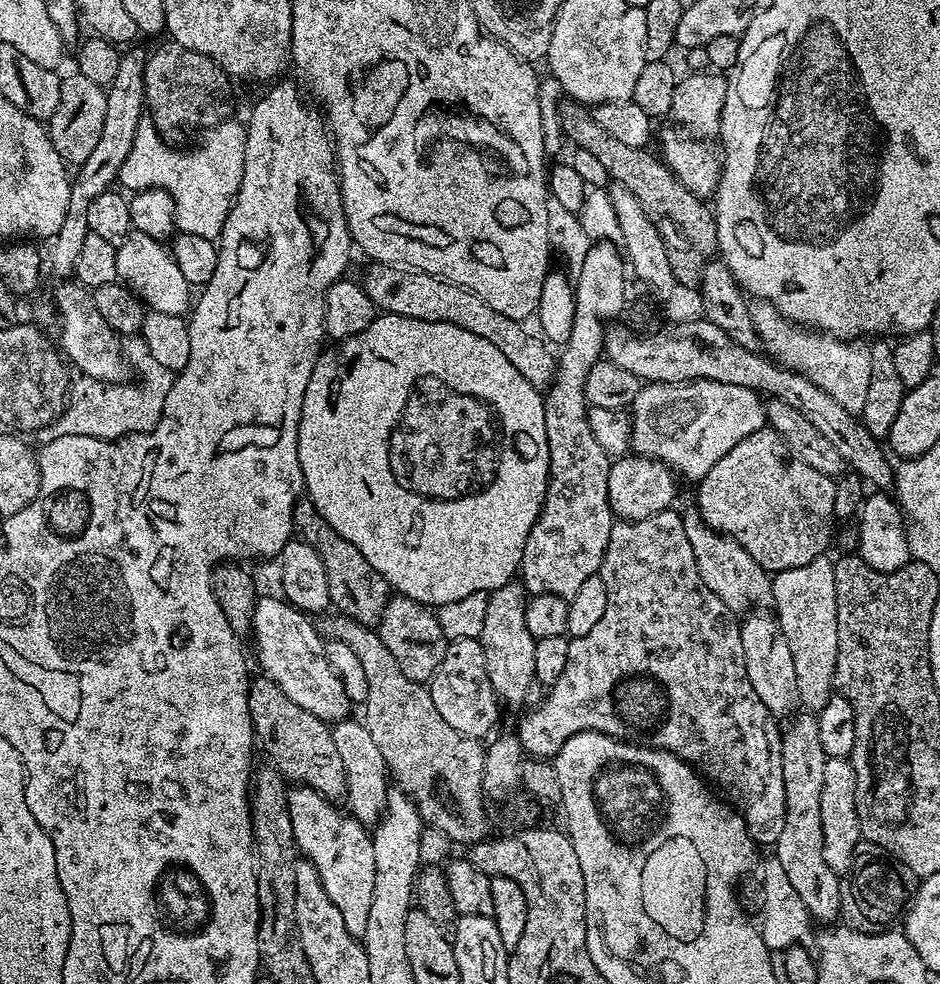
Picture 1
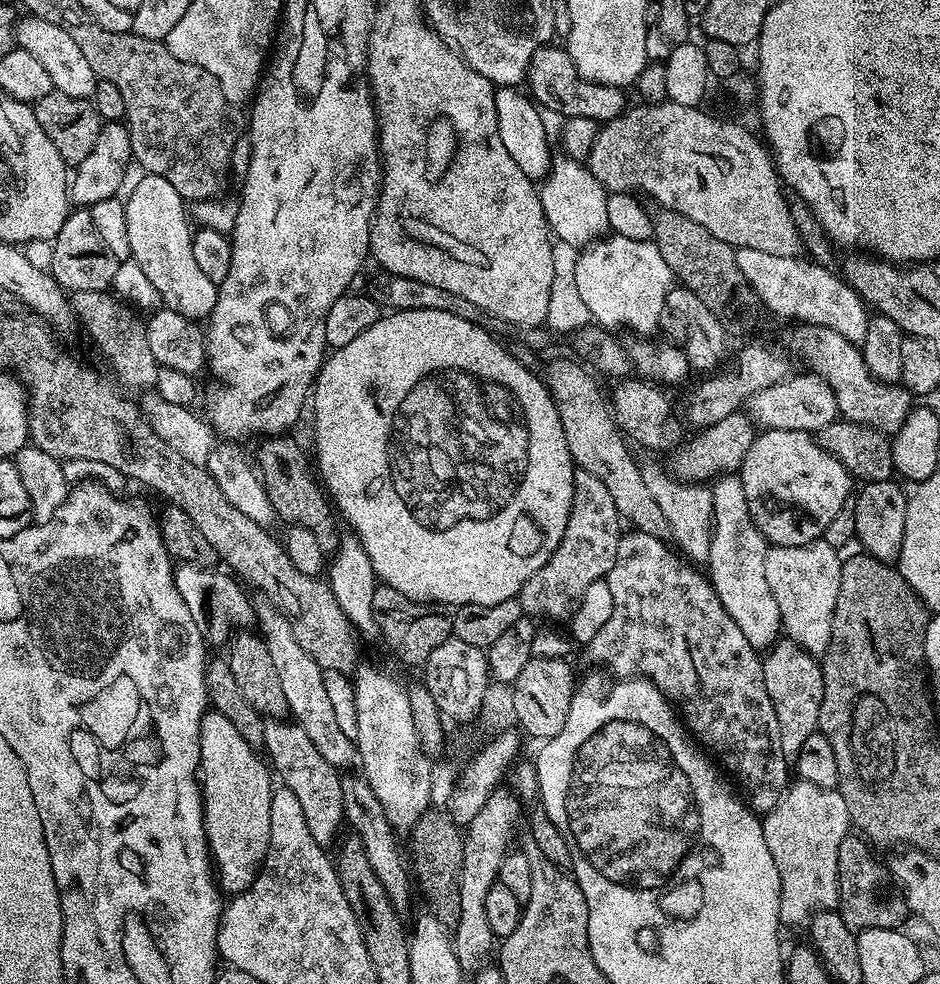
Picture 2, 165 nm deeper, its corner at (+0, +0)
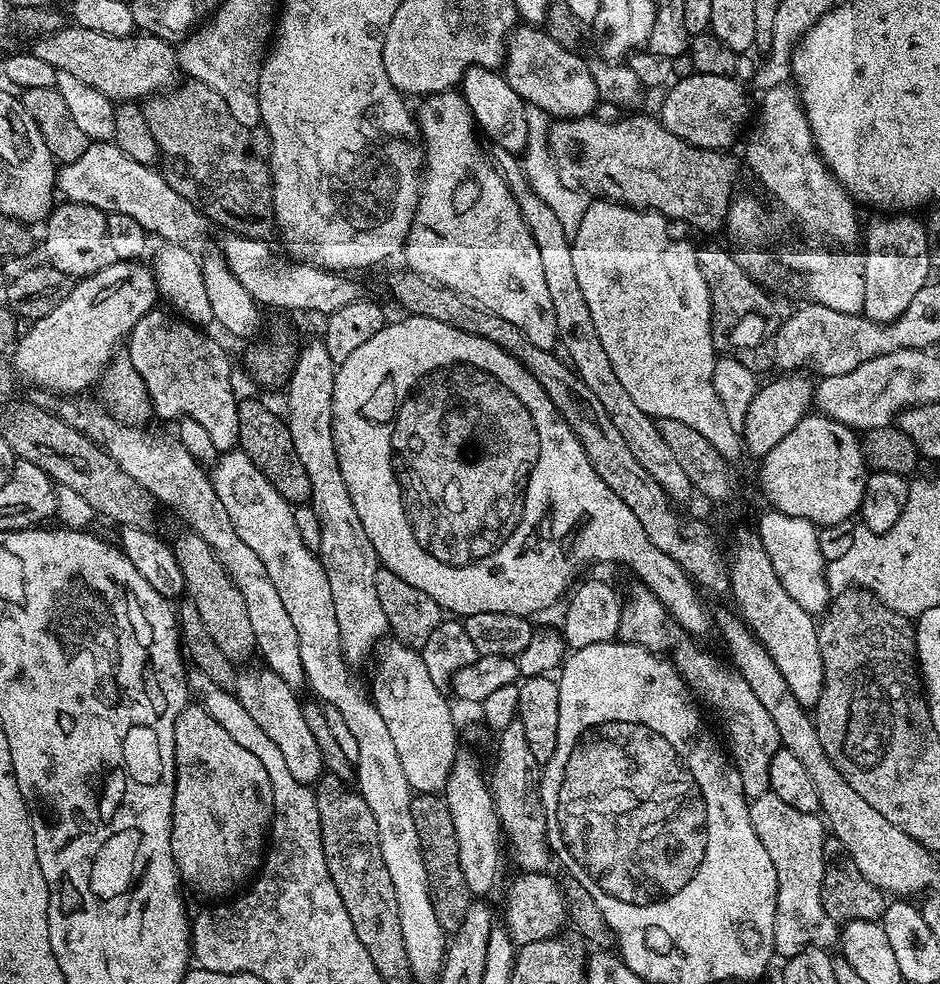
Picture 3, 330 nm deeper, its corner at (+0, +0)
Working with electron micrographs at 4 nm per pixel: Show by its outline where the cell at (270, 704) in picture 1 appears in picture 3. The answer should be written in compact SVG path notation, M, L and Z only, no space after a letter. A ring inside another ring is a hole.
M184 530L176 541L171 541L170 547L182 570L187 599L192 600L194 606L198 606L198 614L202 614L202 622L206 622L206 631L210 634L210 638L214 638L216 645L222 649L222 654L226 654L226 658L230 658L233 662L250 659L256 652L254 629L251 628L250 618L246 614L246 602L242 602L242 594L238 594L238 586L234 586L230 574L226 574L222 562L218 562L218 558L210 550L210 546L206 542L202 542L200 535L191 530Z

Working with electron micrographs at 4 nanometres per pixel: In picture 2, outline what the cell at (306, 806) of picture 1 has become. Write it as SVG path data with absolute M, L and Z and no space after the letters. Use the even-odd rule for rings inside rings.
M274 718L265 723L264 750L266 756L268 752L267 759L283 787L290 789L301 803L306 824L310 827L314 840L325 848L329 847L340 824L343 825L344 822L339 771L326 762L304 728L288 720Z

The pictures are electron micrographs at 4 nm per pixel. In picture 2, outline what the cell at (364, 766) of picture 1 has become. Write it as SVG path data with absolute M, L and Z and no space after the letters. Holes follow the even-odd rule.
M260 602L255 605L255 610L258 632L268 642L270 658L274 658L274 666L278 669L291 719L304 728L326 762L337 770L351 769L348 767L354 764L358 756L356 745L353 737L338 730L338 721L334 719L334 710L330 707L330 698L324 685L325 669L320 668L318 662L306 654L306 650L302 650L298 638L294 638L292 623L275 604Z

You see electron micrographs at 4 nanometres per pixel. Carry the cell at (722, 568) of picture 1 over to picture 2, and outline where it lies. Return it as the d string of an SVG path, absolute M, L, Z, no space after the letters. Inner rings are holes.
M640 464L642 482L646 482L651 496L658 502L666 522L670 522L671 539L676 540L675 547L689 561L697 565L707 565L710 558L710 542L712 541L712 489L700 482L677 480L671 471L660 464Z

